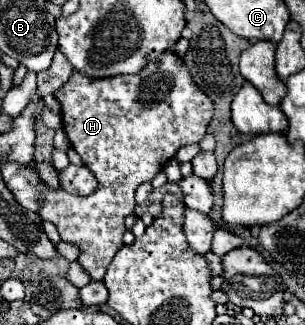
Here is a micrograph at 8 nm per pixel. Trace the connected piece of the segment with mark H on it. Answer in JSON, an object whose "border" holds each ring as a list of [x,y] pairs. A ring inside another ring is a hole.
{"border":[[[173,52],[161,54],[159,60],[149,62],[149,66],[145,66],[145,70],[141,70],[135,76],[113,76],[103,80],[91,80],[85,74],[75,72],[69,78],[69,82],[55,92],[55,98],[61,102],[63,130],[75,152],[81,156],[83,164],[95,174],[99,186],[91,196],[81,198],[69,194],[62,188],[52,190],[43,180],[39,180],[41,186],[39,216],[57,226],[63,242],[79,246],[81,252],[77,262],[85,268],[91,280],[101,282],[109,262],[123,246],[125,234],[123,222],[129,214],[133,214],[137,186],[151,182],[155,174],[159,174],[163,166],[177,154],[181,146],[197,144],[203,138],[213,116],[213,102],[195,86],[183,60]]]}

